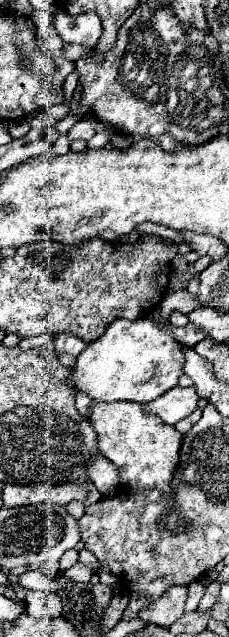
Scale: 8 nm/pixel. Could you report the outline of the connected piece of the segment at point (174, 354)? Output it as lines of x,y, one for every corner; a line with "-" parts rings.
150,318
114,320
102,338
88,344
72,368
70,382
76,392
82,392
98,402
138,402
146,404
176,386
182,376
182,346
164,328
158,328

